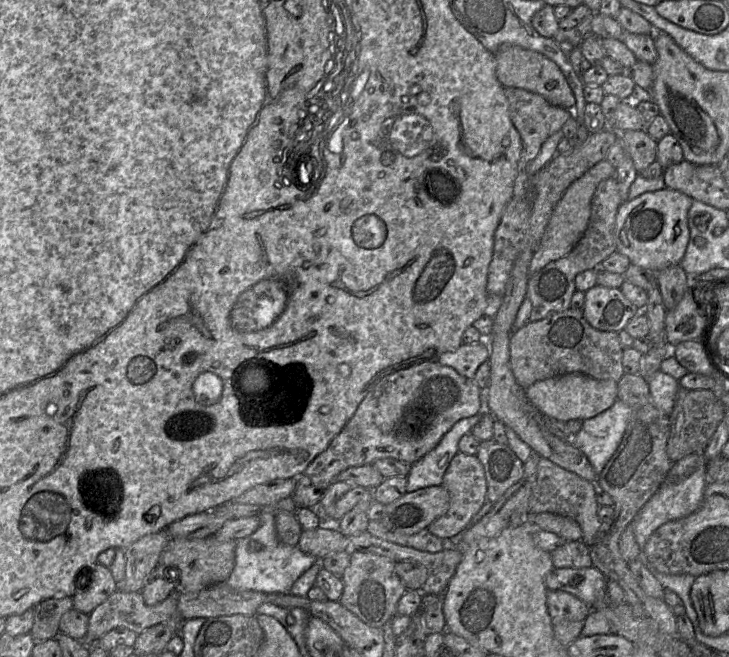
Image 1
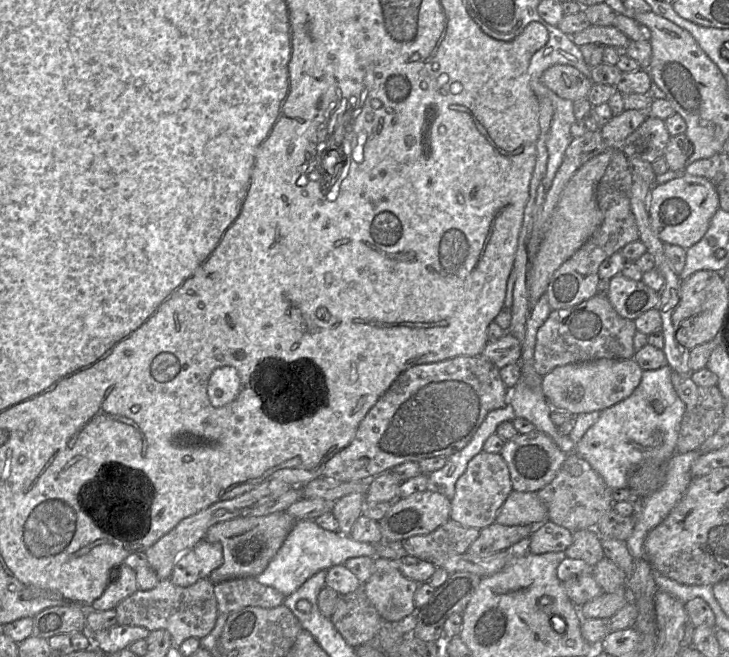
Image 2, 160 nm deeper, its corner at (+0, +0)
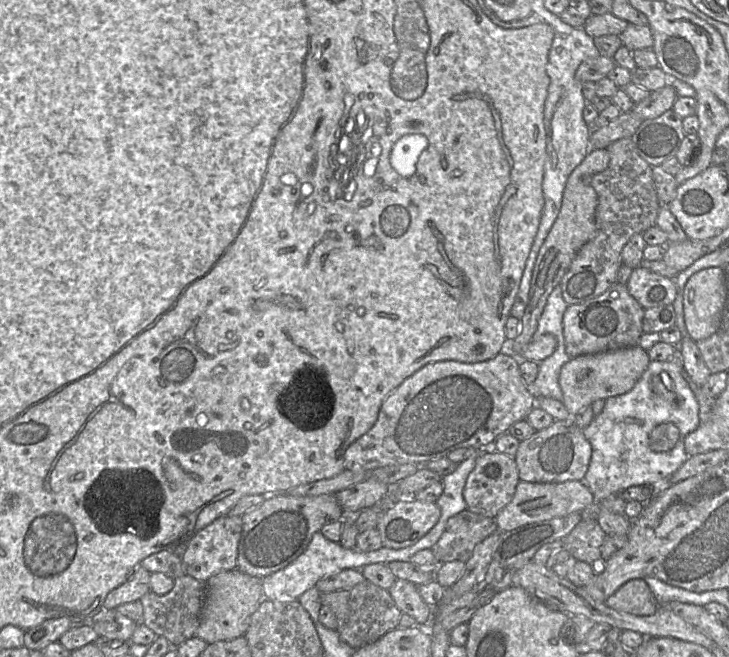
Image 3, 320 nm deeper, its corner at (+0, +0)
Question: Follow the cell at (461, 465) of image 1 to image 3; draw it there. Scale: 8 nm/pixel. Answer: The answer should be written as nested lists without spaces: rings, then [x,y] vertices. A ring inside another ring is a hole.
[[[492,448],[488,449],[478,456],[475,468],[467,477],[463,491],[467,510],[485,517],[495,518],[500,510],[513,499],[519,481],[515,458]]]

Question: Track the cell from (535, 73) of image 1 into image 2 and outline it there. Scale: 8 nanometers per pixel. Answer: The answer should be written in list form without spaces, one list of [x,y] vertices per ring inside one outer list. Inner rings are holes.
[[[556,64],[545,70],[541,82],[559,97],[571,101],[586,98],[593,82],[569,65]]]

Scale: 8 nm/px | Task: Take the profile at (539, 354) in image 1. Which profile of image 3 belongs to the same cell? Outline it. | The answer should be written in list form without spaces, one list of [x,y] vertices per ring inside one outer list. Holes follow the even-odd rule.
[[[614,284],[600,296],[570,305],[563,315],[563,335],[571,358],[638,346],[643,334],[644,309],[629,294],[626,284]]]

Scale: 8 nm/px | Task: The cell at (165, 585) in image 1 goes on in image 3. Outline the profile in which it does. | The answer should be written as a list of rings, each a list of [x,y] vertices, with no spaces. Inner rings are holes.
[[[222,516],[197,532],[181,553],[185,573],[207,582],[212,576],[237,568],[238,545],[242,532],[242,516]]]

